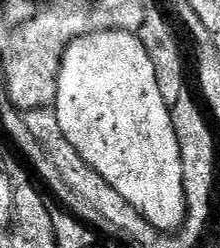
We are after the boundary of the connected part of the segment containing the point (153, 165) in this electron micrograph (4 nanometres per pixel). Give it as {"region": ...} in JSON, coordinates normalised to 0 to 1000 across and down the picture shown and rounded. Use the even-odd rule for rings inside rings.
{"region":[[[509,117],[495,125],[441,125],[423,141],[341,153],[309,173],[282,214],[282,234],[268,242],[268,335],[259,339],[259,387],[250,391],[241,440],[259,468],[259,488],[277,500],[277,532],[295,532],[295,565],[314,565],[314,581],[332,581],[332,597],[350,597],[350,613],[368,613],[386,661],[418,669],[495,746],[532,758],[532,774],[550,790],[568,790],[568,806],[586,823],[605,823],[614,851],[700,927],[795,935],[836,907],[836,883],[850,871],[850,794],[841,790],[832,714],[823,710],[823,597],[805,581],[805,532],[777,496],[777,431],[750,419],[741,375],[714,339],[705,262],[627,137]]]}

